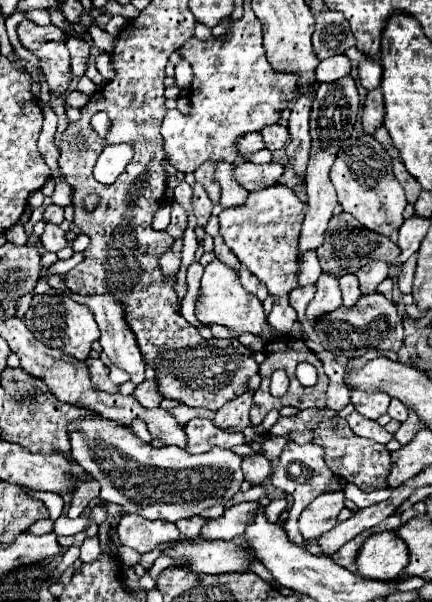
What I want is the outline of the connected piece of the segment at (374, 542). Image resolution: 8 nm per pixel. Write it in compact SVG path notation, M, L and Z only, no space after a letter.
M380 532L364 542L356 562L358 574L370 580L394 580L406 568L410 556L406 544L394 532Z

